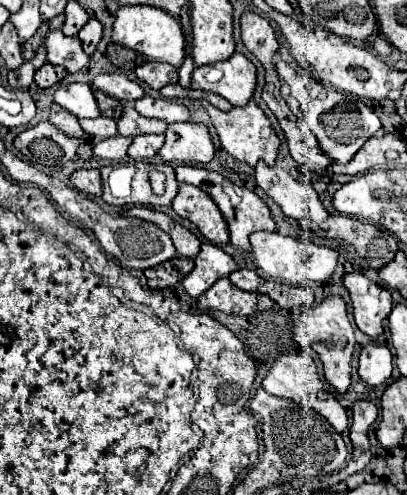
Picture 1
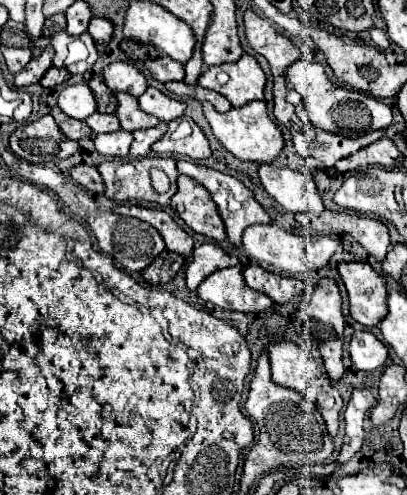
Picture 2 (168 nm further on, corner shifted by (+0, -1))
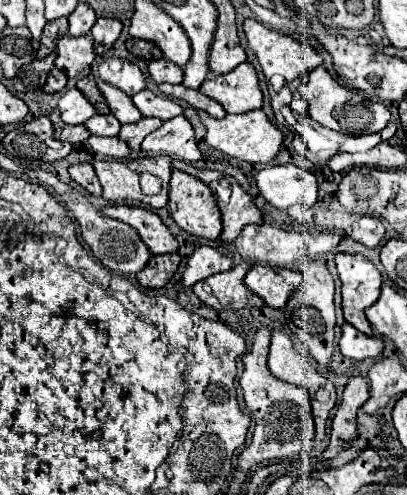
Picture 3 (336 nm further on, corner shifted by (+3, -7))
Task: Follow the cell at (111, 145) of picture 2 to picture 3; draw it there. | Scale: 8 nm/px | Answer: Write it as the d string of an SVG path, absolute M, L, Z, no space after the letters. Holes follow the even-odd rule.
M90 136L88 138L88 146L92 148L92 152L114 158L114 160L126 160L130 156L128 146L116 136L116 138L100 138L100 136Z

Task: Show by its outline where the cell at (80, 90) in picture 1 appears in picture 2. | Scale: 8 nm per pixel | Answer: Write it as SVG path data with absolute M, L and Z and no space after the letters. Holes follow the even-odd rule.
M75 84L75 86L65 86L59 92L59 108L75 118L75 120L85 120L93 112L97 112L95 98L89 90L87 84Z

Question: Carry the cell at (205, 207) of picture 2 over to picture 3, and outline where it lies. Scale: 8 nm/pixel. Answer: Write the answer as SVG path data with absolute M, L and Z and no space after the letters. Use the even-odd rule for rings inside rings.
M172 170L172 180L170 180L170 196L168 196L168 212L172 216L172 220L184 228L188 234L200 236L200 238L208 238L208 240L216 240L222 232L222 220L220 220L220 210L216 204L216 198L212 194L212 190L208 186L204 186L200 180L196 180L194 176L180 172L180 170Z

